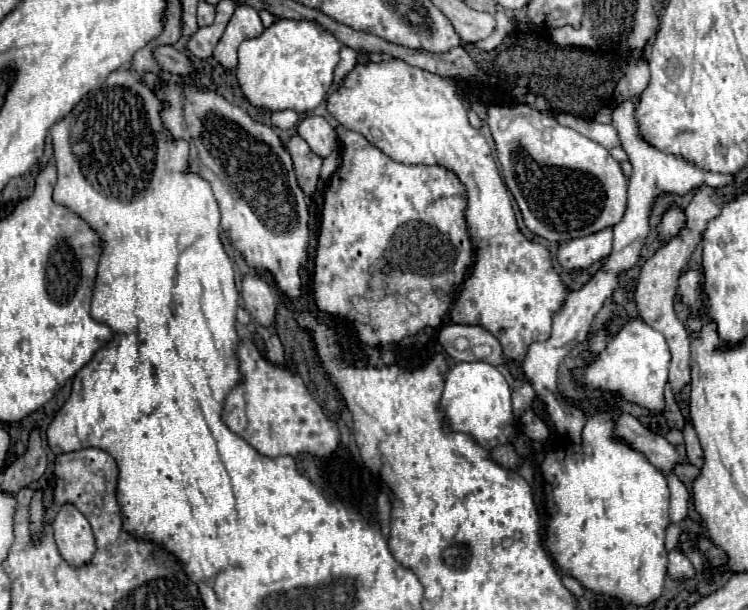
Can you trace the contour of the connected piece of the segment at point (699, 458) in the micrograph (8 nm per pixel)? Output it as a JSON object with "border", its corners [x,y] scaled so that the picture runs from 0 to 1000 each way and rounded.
{"border":[[[917,689],[917,702],[914,702],[914,725],[917,725],[917,741],[920,741],[920,757],[936,767],[941,757],[941,741],[933,728],[933,715],[921,689]]]}

